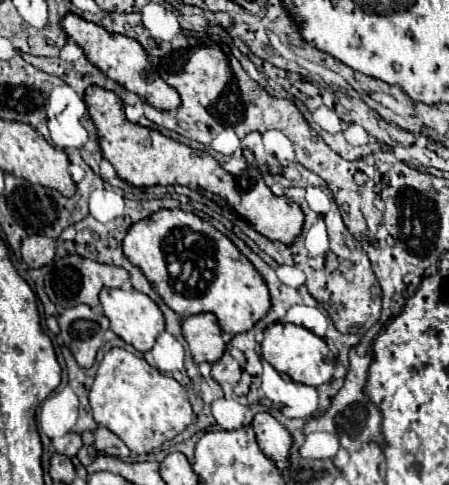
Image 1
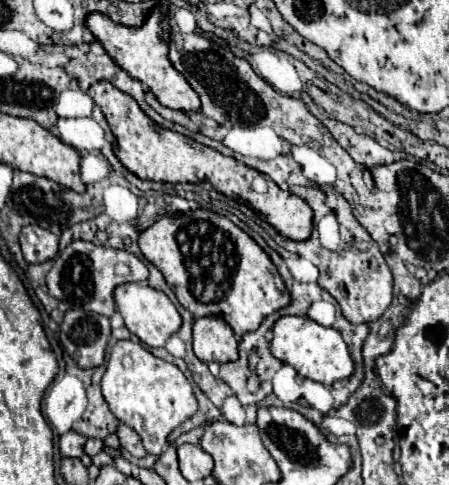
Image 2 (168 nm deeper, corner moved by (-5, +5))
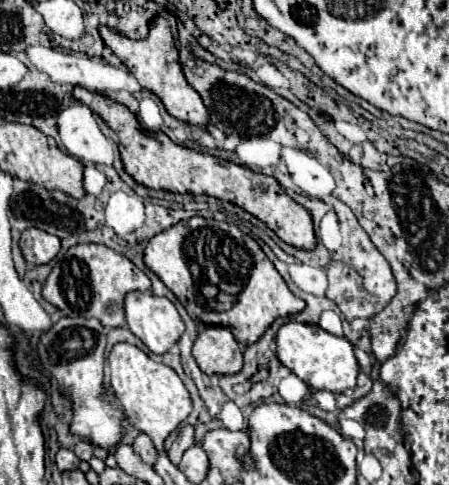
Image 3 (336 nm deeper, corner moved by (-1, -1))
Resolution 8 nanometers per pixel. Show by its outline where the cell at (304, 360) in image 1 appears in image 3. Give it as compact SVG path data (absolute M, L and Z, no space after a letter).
M288 322L278 330L276 344L280 362L288 366L298 378L302 378L310 388L338 394L356 386L356 376L360 372L360 366L354 356L354 346L346 338L334 336L316 324Z

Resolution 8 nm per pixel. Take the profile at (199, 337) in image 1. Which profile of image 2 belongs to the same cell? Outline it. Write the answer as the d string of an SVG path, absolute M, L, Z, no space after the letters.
M202 316L194 320L194 354L202 362L238 360L238 342L232 328L220 316Z

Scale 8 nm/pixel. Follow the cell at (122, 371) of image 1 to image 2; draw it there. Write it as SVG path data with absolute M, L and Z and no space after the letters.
M120 340L114 344L102 376L102 396L110 412L122 424L136 430L146 452L156 456L164 452L168 434L198 410L194 390L178 366L156 358L140 342L132 340Z

